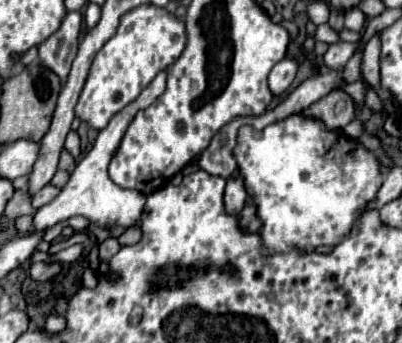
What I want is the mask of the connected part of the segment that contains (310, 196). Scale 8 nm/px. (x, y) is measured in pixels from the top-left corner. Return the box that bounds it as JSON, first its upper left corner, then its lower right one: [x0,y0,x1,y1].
[233,113,383,255]

